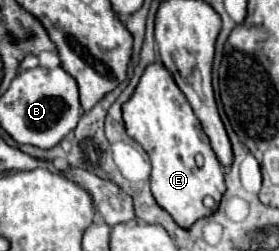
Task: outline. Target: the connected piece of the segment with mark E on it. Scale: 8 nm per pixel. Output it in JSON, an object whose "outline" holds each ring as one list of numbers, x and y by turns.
{"outline":[[159,61,149,63,121,111,127,135,133,137,151,157,151,193,155,201,181,227,191,227,197,219,211,215,215,209,207,209,203,199,213,197,219,205,221,195,225,193,225,171,169,69]]}

